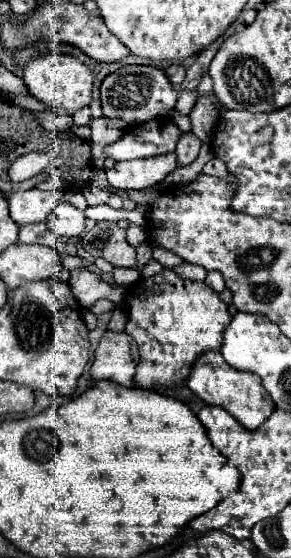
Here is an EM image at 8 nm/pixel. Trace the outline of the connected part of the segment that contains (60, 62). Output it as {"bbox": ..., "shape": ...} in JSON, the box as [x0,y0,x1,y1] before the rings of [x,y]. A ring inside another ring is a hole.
{"bbox":[25,54,93,114],"shape":[[[47,54],[47,56],[39,56],[33,58],[27,66],[25,66],[25,86],[29,88],[29,92],[43,102],[49,108],[55,110],[65,110],[67,114],[75,114],[77,110],[85,108],[91,104],[93,100],[93,76],[89,72],[89,68],[85,64],[81,64],[77,58],[73,56],[59,56],[59,54]]]}

